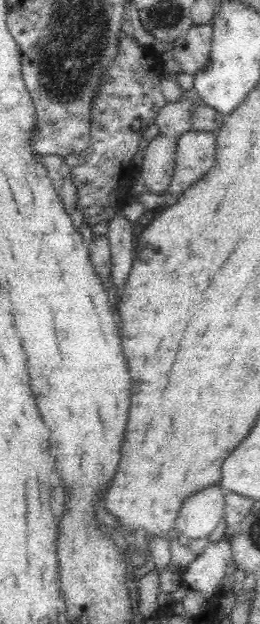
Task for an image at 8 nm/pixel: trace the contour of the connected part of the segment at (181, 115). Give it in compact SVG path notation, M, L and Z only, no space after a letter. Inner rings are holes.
M186 97L180 98L175 103L167 102L154 119L159 134L177 141L181 134L191 131L191 114L189 114L191 109L193 109L193 102L188 101Z

